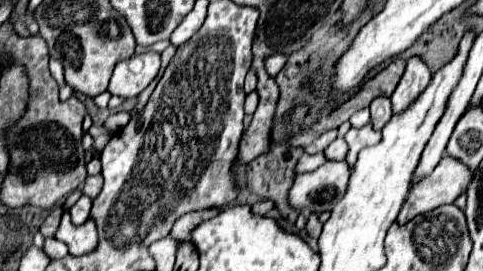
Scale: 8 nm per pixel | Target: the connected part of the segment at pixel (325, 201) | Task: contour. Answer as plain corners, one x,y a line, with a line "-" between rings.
326,162
314,172
298,174
290,190
290,204
298,210
326,212
342,200
352,168
346,162

